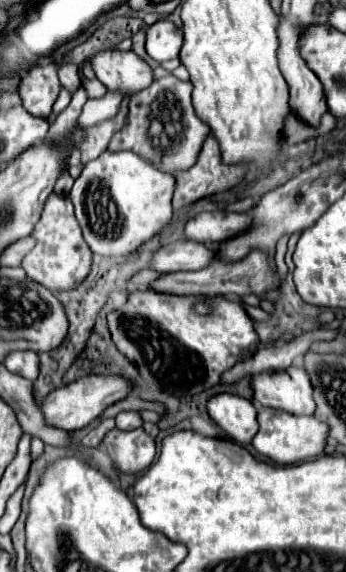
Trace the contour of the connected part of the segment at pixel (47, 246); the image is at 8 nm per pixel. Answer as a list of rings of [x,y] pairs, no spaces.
[[[54,193],[48,197],[42,217],[32,231],[32,237],[38,239],[38,245],[24,257],[22,263],[22,269],[32,281],[44,285],[50,291],[64,291],[74,289],[88,275],[92,251],[88,245],[84,245],[82,229],[76,221],[72,201],[68,197],[58,197]]]

